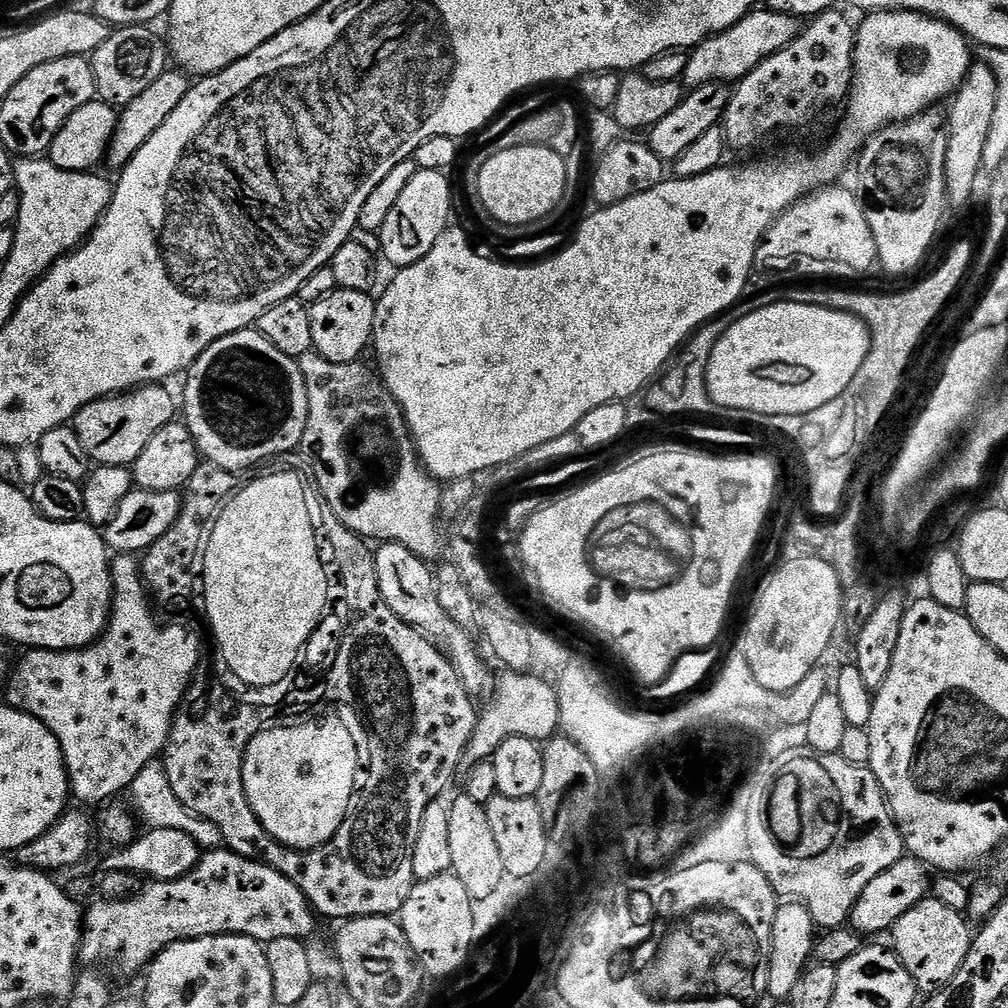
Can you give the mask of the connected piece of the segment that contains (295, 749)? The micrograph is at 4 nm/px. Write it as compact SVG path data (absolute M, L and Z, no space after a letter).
M290 725L288 727L265 727L257 736L249 742L244 751L244 765L242 766L242 782L246 790L246 798L250 802L250 806L254 810L254 814L259 818L261 826L276 839L277 842L283 844L285 848L295 848L297 850L317 850L323 846L327 840L332 840L336 836L336 831L345 824L349 819L348 807L354 800L352 793L352 768L355 764L353 756L350 754L350 741L343 732L343 728L335 726L324 726L319 728L316 725Z

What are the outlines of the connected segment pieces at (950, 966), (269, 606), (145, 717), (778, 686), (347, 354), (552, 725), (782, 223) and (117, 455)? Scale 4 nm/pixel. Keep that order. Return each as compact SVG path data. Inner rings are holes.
M926 898L918 902L896 925L890 929L891 947L902 962L902 966L910 974L921 993L931 994L941 988L958 974L962 962L966 962L966 954L972 948L973 929L968 929L969 921L958 910L950 910L941 900Z
M279 470L273 471L272 476L260 474L256 476L258 483L248 488L247 492L240 495L231 507L224 512L220 519L219 527L216 528L215 536L212 536L211 547L208 550L207 564L207 590L208 610L211 617L206 621L211 635L218 635L220 644L223 645L224 655L232 668L240 673L240 677L251 681L253 684L271 683L284 676L285 671L292 664L293 658L297 657L297 649L308 632L316 624L318 616L324 613L330 604L330 589L328 587L328 574L326 564L316 564L316 548L312 548L312 532L308 532L308 516L304 516L304 496L300 496L300 484L292 480L292 476L284 476Z
M120 554L115 557L111 561L110 567L112 570L112 611L108 617L108 624L104 628L104 633L97 638L92 644L89 644L87 648L75 648L74 650L70 650L69 652L45 652L43 650L28 650L23 654L24 657L21 658L20 661L18 659L15 661L14 667L11 669L11 673L7 680L6 692L8 692L8 697L6 697L6 703L10 708L19 708L21 712L28 712L34 718L38 718L51 732L54 734L54 738L58 738L58 742L60 743L60 749L62 750L62 754L64 755L64 765L66 766L66 770L68 771L68 783L70 785L70 792L73 797L76 796L81 800L84 804L100 804L103 805L105 802L103 800L108 800L111 796L116 796L119 792L127 793L129 789L132 787L132 783L134 782L134 778L138 778L138 774L142 774L142 770L146 770L146 766L150 763L153 763L163 753L164 747L166 746L166 742L168 741L168 735L170 734L170 730L172 729L172 720L176 716L176 710L180 707L180 701L184 698L184 693L188 691L190 685L193 683L192 675L196 672L196 667L200 664L200 640L195 636L191 631L193 630L188 626L181 626L179 624L168 624L165 626L163 623L156 624L157 617L154 615L153 605L150 603L149 593L146 591L146 585L140 575L140 564L137 563L131 555L128 554Z
M823 555L783 561L765 578L756 592L756 605L748 616L748 625L744 628L744 652L742 658L750 666L758 686L767 692L783 694L792 692L802 682L802 678L817 671L816 663L828 652L832 644L832 635L841 627L843 606L843 588L839 584L838 574L831 559L823 560Z
M337 287L329 296L311 304L308 313L312 347L322 358L339 364L354 364L363 357L360 355L364 351L369 351L376 313L376 300L369 293Z
M505 671L505 676L497 675L487 697L488 705L478 712L476 729L464 749L464 760L469 765L479 760L491 760L492 755L506 742L506 738L530 738L537 742L547 742L560 727L560 707L556 689L547 680L525 672Z
M825 186L807 193L773 220L756 251L757 277L777 276L780 282L800 282L803 276L864 276L877 267L874 234L870 234L861 197L851 187L836 187L840 186Z
M146 384L142 388L133 388L130 392L122 392L118 396L103 396L87 404L74 418L74 427L78 434L78 442L82 442L82 450L86 450L89 461L99 466L109 464L123 468L131 466L146 450L150 438L162 430L162 426L173 423L178 416L178 404L172 401L167 387L160 384Z

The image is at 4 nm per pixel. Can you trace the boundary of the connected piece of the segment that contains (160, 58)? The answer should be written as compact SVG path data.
M120 26L115 29L91 54L94 70L96 95L103 104L123 110L142 90L146 90L169 67L170 53L168 45L152 33L148 26Z

